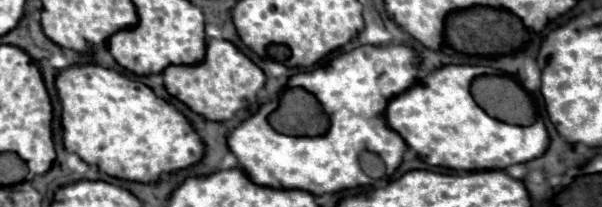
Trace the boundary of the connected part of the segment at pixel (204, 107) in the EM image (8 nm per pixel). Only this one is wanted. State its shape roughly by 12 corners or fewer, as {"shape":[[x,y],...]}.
{"shape":[[208,39],[204,63],[170,65],[170,95],[210,121],[256,101],[264,71]]}

